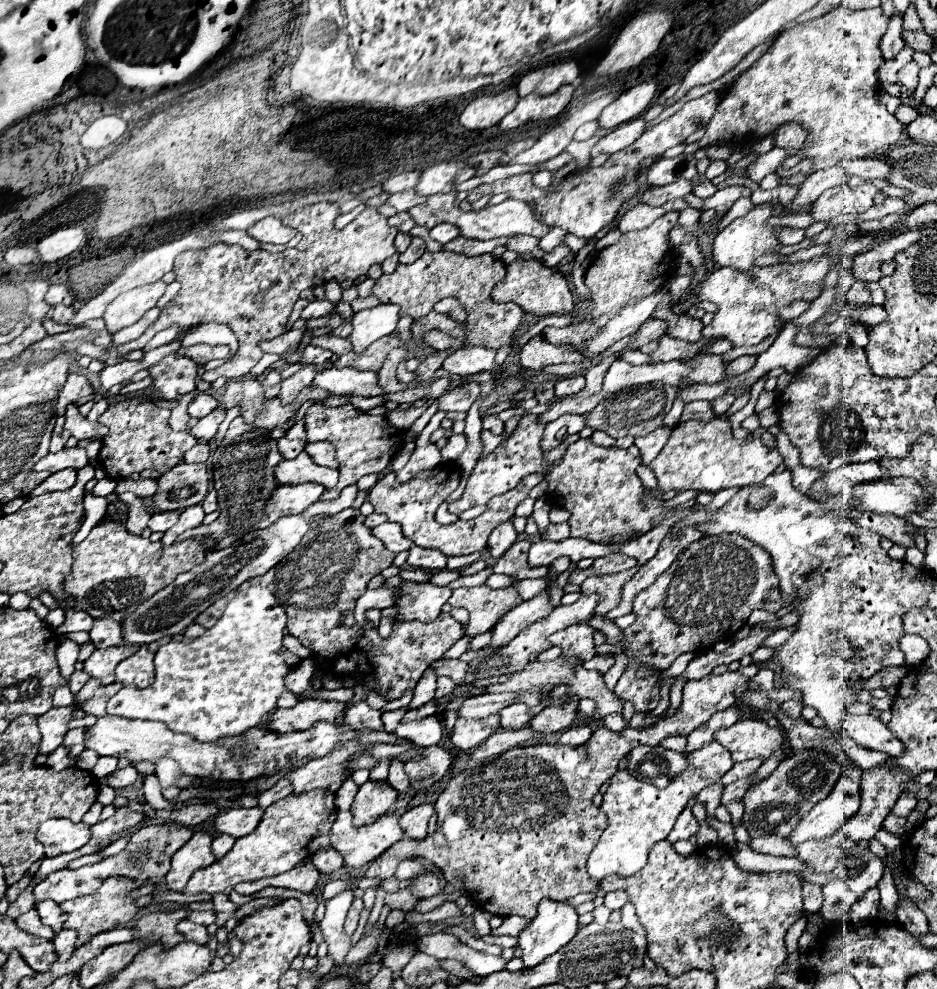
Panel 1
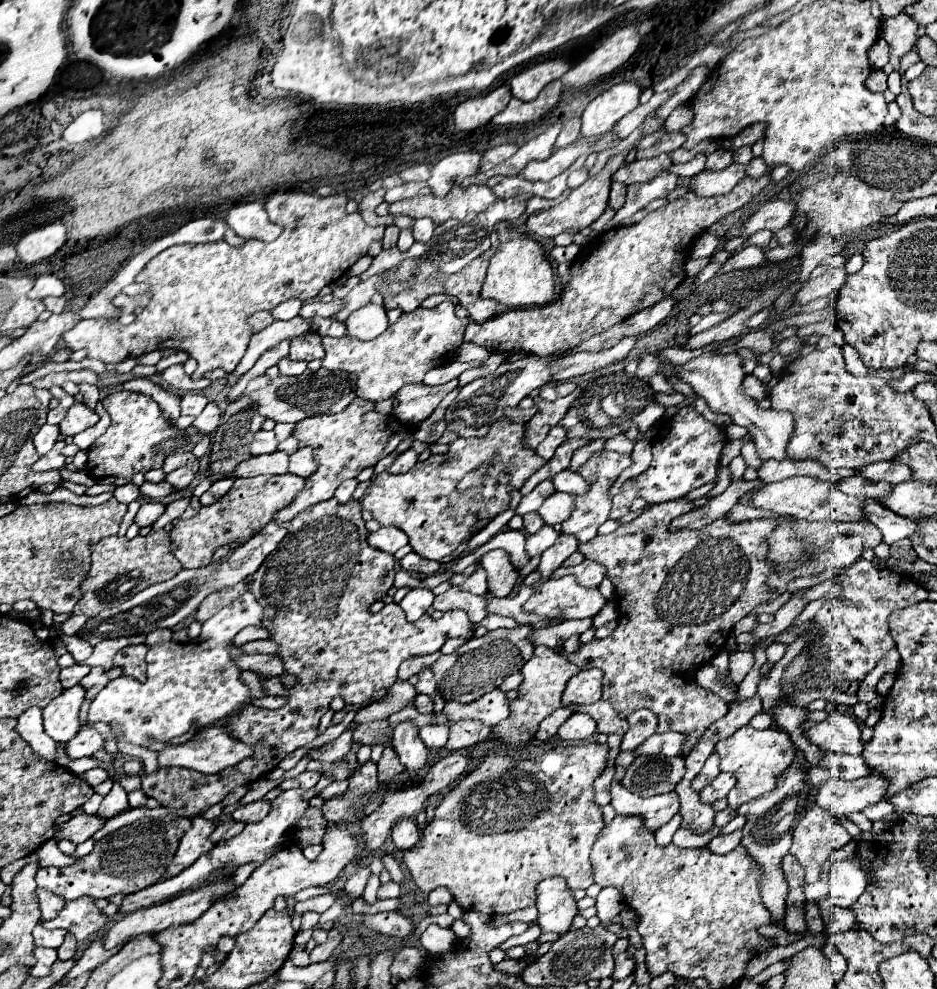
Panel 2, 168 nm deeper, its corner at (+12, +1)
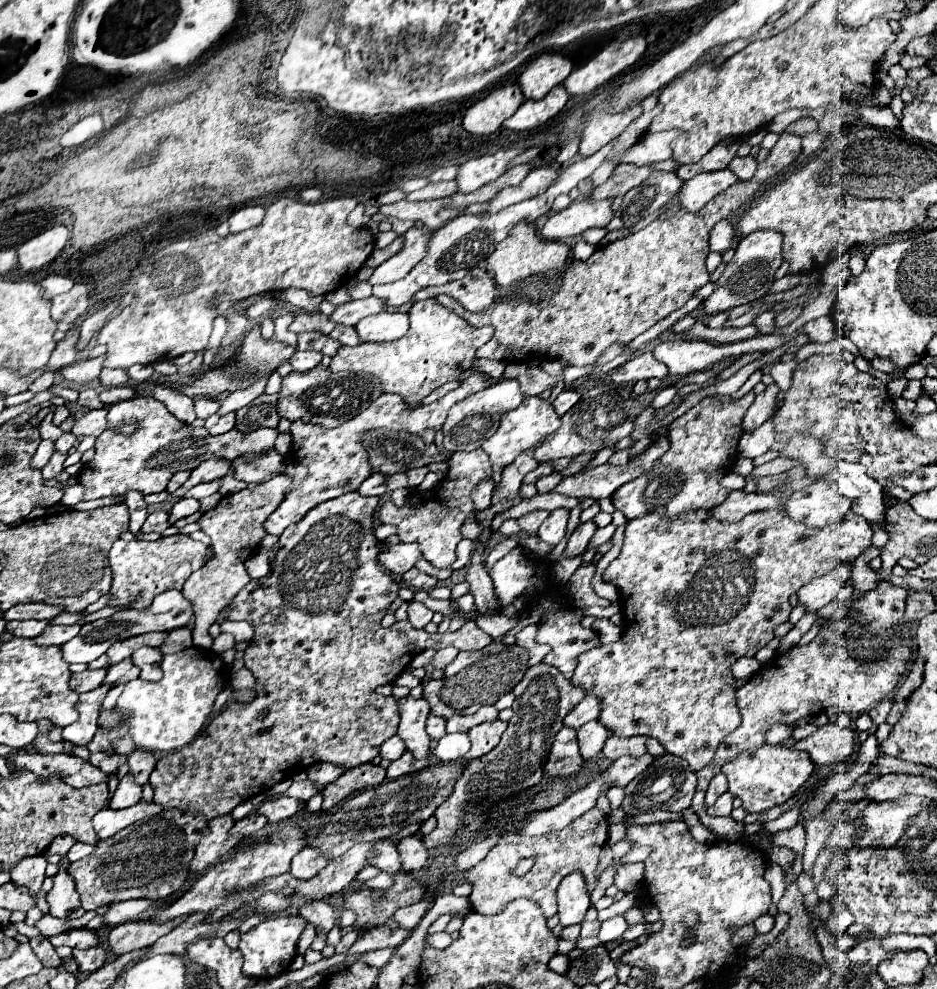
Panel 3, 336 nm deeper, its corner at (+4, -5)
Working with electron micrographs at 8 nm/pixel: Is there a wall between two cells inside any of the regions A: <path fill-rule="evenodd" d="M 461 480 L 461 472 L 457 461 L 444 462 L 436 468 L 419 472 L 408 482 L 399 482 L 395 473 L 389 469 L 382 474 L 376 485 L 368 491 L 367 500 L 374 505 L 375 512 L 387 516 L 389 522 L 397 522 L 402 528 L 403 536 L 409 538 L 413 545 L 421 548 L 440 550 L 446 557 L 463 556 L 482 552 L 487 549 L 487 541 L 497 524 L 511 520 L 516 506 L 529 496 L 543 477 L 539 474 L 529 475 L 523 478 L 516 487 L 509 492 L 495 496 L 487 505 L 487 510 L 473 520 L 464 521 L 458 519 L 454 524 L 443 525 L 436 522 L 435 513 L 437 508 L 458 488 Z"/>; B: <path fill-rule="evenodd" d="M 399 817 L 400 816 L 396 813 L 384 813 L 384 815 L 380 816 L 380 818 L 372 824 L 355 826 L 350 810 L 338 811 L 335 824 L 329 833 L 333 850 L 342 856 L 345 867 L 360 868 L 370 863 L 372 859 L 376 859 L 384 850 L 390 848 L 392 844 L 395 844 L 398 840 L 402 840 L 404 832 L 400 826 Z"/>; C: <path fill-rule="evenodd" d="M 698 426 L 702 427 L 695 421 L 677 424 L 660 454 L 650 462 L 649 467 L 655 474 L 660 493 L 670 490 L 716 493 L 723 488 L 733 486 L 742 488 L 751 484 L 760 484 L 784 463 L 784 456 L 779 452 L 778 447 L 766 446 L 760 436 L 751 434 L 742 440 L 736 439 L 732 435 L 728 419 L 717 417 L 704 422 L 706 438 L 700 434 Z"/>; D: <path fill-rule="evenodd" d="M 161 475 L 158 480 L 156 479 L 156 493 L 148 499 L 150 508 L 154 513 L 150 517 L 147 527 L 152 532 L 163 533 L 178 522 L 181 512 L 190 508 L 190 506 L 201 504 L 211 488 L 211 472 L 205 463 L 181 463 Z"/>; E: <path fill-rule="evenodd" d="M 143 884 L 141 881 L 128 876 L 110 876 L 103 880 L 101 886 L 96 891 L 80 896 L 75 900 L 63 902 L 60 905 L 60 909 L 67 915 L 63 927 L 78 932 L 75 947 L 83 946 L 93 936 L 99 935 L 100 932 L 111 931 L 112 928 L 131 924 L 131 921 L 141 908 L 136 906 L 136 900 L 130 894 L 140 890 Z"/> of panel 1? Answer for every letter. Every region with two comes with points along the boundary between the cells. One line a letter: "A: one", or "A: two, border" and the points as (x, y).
A: one
B: one
C: one
D: two, border (154, 512), (156, 510), (176, 510), (179, 513)
E: one

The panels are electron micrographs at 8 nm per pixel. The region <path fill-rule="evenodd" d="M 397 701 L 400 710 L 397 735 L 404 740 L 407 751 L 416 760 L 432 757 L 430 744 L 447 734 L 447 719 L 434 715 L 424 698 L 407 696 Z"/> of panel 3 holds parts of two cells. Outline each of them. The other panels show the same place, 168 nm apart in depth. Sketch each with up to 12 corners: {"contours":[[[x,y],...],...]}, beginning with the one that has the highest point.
{"contours":[[[424,698],[397,701],[397,735],[416,760],[432,757]],[[429,713],[426,730],[432,742],[447,734],[444,717]]]}

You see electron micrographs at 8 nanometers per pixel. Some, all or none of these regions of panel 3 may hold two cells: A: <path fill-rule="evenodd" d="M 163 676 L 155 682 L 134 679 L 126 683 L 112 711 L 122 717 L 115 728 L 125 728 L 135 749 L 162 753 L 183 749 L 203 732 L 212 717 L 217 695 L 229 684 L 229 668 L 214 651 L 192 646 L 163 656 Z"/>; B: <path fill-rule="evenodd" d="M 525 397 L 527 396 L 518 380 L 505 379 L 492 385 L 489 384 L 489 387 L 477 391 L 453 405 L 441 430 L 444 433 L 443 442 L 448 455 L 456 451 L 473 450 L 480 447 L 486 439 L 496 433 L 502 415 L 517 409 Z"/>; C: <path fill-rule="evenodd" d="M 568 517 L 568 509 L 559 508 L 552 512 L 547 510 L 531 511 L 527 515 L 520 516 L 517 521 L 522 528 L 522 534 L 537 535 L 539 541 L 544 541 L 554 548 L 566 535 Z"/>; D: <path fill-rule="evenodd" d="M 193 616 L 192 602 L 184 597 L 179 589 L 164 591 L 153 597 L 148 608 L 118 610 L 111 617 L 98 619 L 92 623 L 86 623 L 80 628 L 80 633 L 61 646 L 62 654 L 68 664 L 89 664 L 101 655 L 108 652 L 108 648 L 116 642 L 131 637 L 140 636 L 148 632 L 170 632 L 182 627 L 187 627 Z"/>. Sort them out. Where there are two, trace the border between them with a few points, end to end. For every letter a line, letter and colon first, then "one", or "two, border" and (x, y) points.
A: one
B: one
C: two, border (551, 512), (539, 526), (536, 531), (537, 534)
D: one

